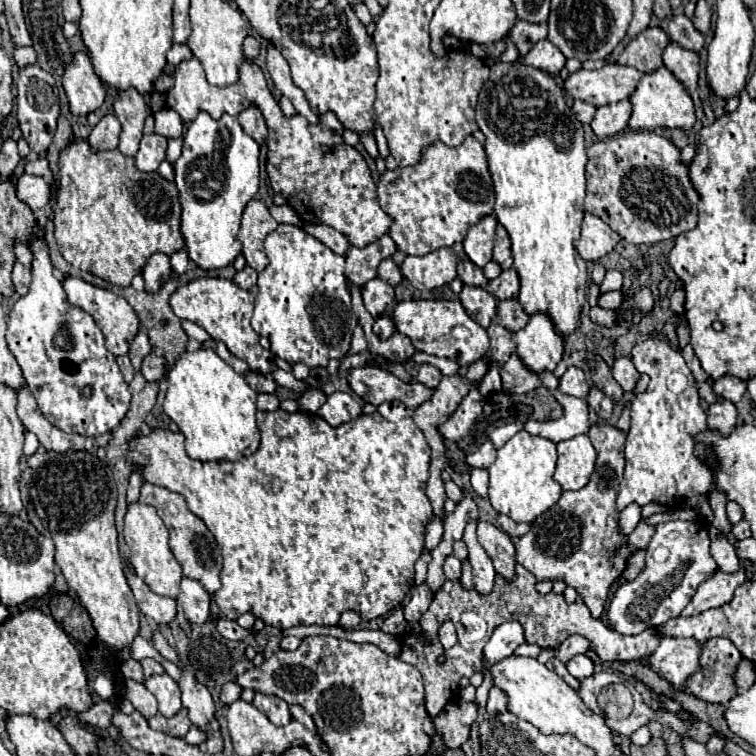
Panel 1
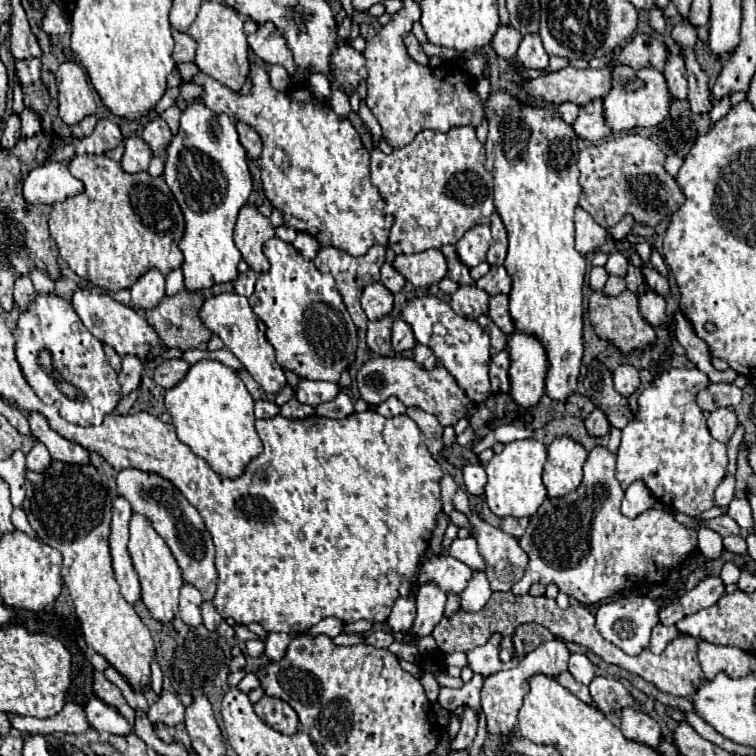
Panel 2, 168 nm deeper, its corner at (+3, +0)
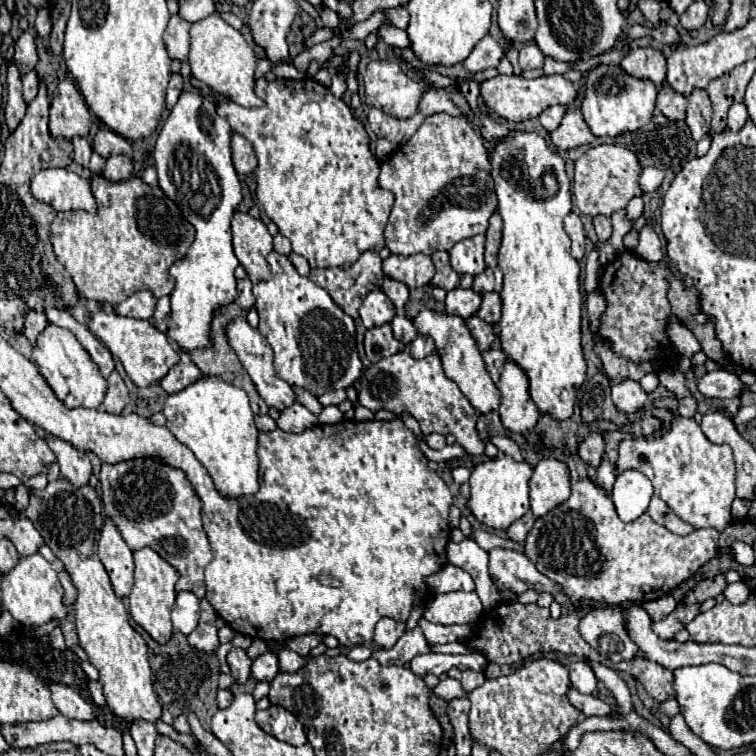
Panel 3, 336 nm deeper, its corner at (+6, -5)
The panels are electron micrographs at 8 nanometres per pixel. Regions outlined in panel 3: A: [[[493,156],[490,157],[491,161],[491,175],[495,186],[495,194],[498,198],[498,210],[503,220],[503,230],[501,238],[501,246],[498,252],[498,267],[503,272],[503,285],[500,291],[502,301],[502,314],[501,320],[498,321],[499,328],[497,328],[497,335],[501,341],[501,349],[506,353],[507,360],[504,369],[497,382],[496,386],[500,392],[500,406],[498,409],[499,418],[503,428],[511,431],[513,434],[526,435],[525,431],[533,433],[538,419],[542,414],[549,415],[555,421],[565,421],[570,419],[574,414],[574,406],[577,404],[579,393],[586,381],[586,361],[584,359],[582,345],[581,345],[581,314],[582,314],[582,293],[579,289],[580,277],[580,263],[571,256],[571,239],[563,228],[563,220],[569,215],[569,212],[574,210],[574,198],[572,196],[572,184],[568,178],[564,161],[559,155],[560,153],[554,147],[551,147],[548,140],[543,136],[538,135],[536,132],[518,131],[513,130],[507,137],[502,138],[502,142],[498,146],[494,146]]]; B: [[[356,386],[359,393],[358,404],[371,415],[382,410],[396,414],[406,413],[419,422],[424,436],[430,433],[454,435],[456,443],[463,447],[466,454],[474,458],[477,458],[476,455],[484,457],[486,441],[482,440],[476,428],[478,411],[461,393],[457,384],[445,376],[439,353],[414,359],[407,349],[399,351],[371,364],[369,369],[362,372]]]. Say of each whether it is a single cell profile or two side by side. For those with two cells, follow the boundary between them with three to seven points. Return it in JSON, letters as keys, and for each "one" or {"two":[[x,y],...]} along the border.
{"A":{"two":[[508,361],[514,362],[524,372],[528,380],[528,395],[540,415]]},"B":"one"}

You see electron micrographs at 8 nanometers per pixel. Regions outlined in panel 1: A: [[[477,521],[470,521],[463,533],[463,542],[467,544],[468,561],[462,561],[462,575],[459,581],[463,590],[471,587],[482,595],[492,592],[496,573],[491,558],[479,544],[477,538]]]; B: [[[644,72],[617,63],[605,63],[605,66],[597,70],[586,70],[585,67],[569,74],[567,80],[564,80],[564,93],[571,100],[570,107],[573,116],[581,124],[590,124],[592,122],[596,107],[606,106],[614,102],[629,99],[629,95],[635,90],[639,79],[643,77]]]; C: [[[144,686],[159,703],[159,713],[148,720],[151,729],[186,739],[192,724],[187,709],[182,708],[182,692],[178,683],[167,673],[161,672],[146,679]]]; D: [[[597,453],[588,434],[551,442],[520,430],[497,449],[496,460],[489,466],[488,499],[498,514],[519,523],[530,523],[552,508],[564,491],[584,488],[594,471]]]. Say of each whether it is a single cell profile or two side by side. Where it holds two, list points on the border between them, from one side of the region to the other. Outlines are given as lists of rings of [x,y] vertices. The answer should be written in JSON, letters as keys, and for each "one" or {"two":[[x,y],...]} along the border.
{"A":{"two":[[468,560],[471,567],[473,586]]},"B":{"two":[[571,100],[582,99],[596,106]]},"C":{"two":[[182,708],[170,717],[159,713]]},"D":{"two":[[556,443],[557,458],[552,478],[564,490]]}}

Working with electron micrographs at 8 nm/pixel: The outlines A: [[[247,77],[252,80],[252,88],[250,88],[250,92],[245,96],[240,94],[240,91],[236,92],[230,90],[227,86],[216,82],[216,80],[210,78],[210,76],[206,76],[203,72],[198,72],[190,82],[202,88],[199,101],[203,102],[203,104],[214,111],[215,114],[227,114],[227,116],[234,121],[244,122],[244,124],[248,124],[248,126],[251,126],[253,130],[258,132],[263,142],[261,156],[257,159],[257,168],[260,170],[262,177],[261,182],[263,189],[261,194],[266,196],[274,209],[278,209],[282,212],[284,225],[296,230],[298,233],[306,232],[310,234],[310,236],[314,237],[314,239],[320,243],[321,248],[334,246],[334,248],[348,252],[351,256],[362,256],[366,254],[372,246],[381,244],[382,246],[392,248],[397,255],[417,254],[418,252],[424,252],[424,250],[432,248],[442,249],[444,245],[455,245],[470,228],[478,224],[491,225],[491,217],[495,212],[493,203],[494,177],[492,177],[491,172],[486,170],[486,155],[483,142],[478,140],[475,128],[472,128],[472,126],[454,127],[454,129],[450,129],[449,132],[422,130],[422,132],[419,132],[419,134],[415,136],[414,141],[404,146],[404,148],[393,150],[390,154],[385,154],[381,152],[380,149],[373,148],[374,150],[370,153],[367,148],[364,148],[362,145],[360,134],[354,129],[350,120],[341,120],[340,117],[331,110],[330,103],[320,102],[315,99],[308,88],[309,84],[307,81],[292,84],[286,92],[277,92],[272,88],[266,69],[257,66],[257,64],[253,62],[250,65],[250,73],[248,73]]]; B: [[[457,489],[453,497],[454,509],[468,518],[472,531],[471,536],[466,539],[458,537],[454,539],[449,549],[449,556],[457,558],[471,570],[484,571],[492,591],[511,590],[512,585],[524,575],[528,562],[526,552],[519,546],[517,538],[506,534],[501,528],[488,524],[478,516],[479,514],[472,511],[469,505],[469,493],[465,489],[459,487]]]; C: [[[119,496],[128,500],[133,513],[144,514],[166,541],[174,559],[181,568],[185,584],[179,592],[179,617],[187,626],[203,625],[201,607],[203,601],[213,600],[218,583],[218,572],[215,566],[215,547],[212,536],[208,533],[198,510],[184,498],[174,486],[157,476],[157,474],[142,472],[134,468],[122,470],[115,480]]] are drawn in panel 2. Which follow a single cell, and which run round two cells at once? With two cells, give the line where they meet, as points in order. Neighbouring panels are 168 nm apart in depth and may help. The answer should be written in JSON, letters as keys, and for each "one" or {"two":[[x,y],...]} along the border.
{"A":{"two":[[371,153],[369,162],[370,180],[384,202],[382,209],[392,218],[387,245]]},"B":{"two":[[471,534],[476,542],[479,555],[484,562],[483,570]]},"C":{"two":[[185,583],[191,583],[201,594],[203,600]]}}

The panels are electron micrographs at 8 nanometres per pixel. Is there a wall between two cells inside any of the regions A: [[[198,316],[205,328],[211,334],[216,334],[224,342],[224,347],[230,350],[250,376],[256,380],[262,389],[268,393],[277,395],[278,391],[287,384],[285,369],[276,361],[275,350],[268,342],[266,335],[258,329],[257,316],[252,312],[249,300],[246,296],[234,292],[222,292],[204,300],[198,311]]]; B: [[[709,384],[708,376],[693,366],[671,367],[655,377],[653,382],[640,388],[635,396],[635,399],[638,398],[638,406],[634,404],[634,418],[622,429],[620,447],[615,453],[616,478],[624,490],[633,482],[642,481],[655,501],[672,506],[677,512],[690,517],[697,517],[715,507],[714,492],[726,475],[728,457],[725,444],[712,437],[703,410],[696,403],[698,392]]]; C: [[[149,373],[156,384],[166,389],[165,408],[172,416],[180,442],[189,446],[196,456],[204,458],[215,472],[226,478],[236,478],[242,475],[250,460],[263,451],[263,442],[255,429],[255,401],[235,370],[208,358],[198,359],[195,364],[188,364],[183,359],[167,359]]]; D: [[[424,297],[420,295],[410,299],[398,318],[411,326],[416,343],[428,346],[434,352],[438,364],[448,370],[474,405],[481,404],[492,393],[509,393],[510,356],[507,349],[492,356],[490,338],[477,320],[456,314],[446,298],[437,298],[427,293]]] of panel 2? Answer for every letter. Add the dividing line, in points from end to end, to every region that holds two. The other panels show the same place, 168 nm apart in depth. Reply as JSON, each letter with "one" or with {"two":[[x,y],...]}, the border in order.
{"A":"one","B":"one","C":{"two":[[191,364],[181,378],[166,389]]},"D":{"two":[[492,356],[488,364],[488,379],[493,392]]}}

